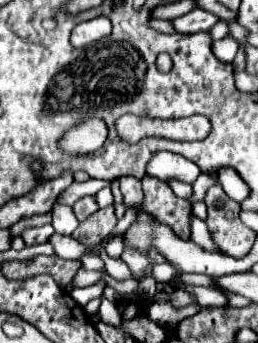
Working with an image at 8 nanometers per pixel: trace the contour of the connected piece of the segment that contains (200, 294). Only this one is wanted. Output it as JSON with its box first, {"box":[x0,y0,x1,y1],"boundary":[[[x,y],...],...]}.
{"box":[182,286,226,306],"boundary":[[[182,286],[184,290],[188,290],[190,294],[196,296],[196,302],[200,306],[226,306],[226,298],[224,294],[212,290],[212,288],[204,288],[204,286]]]}

